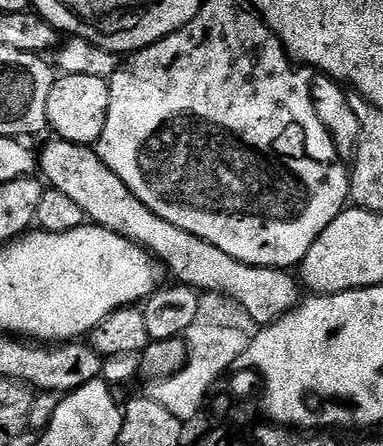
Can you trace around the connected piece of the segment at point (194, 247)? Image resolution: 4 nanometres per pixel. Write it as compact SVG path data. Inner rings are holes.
M54 137L52 141L39 150L40 177L52 189L71 196L71 200L75 200L75 204L83 208L86 219L92 225L107 228L131 240L135 245L142 246L168 273L170 270L177 277L174 279L180 285L192 286L198 292L210 290L213 294L226 294L227 297L234 298L257 321L258 327L278 322L284 314L290 314L299 305L303 290L298 279L289 275L292 273L288 269L249 266L227 256L227 252L215 248L199 236L175 228L175 224L151 212L151 208L147 208L147 204L143 204L139 196L135 196L131 188L127 188L127 184L119 180L119 176L115 176L115 172L107 168L93 146L80 146L58 137Z

